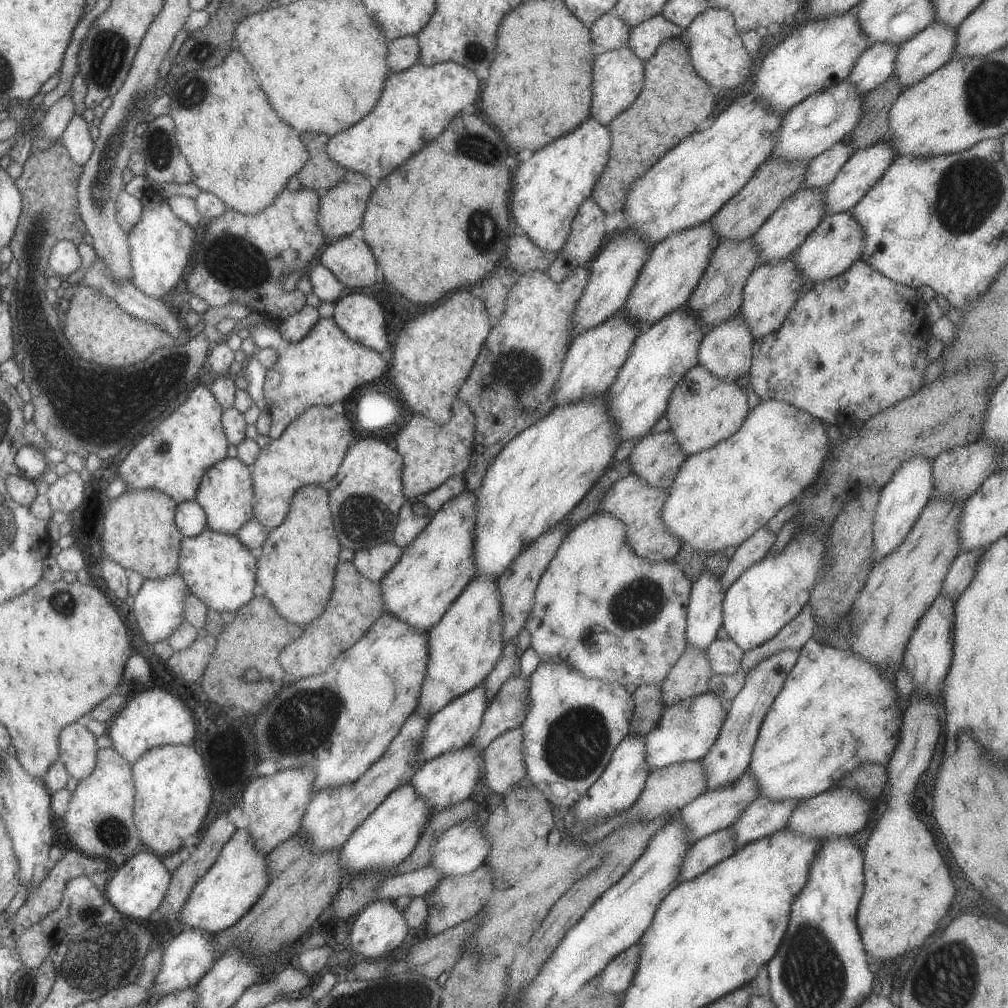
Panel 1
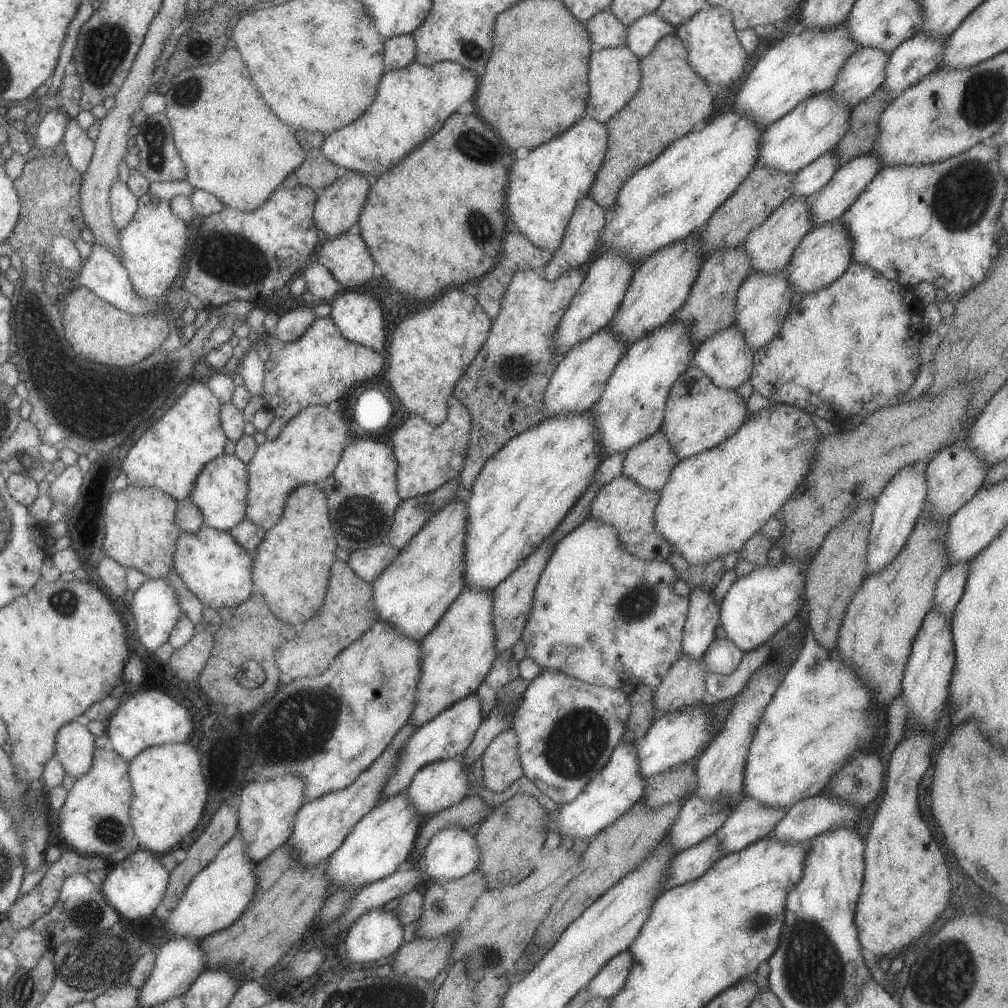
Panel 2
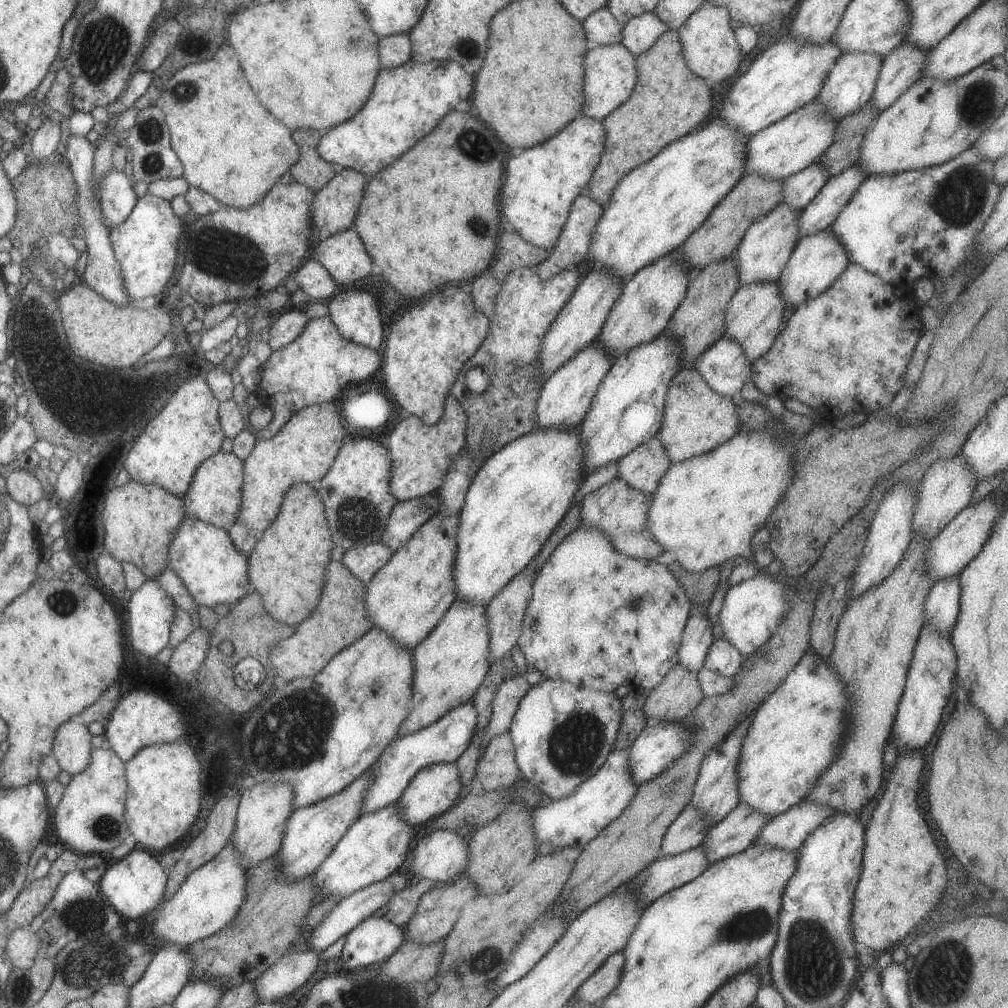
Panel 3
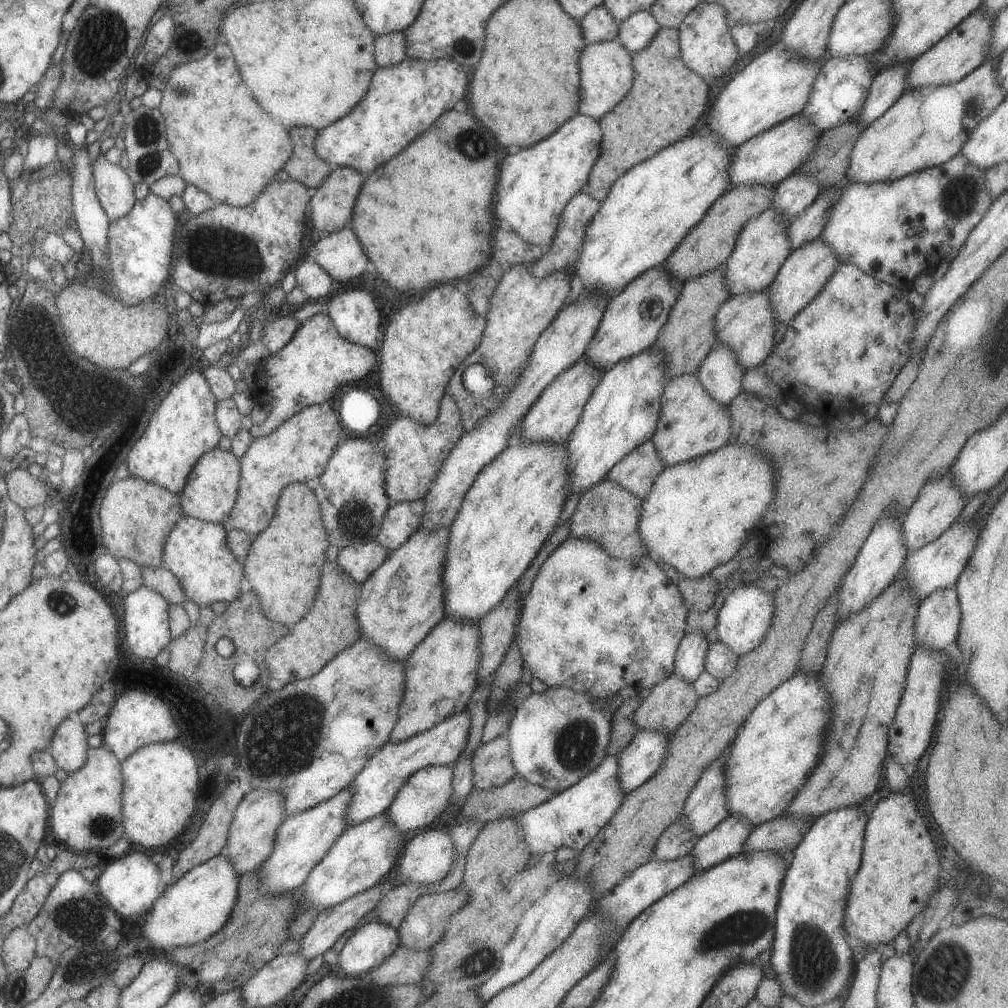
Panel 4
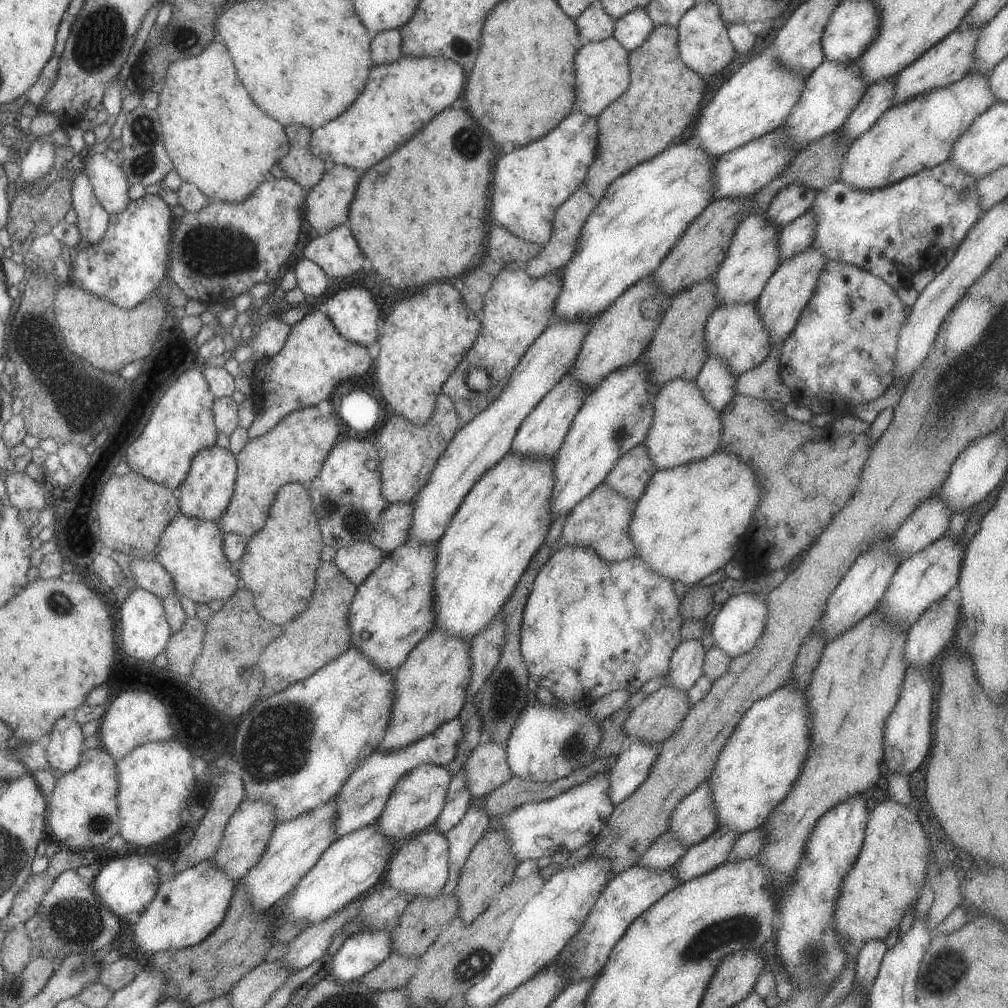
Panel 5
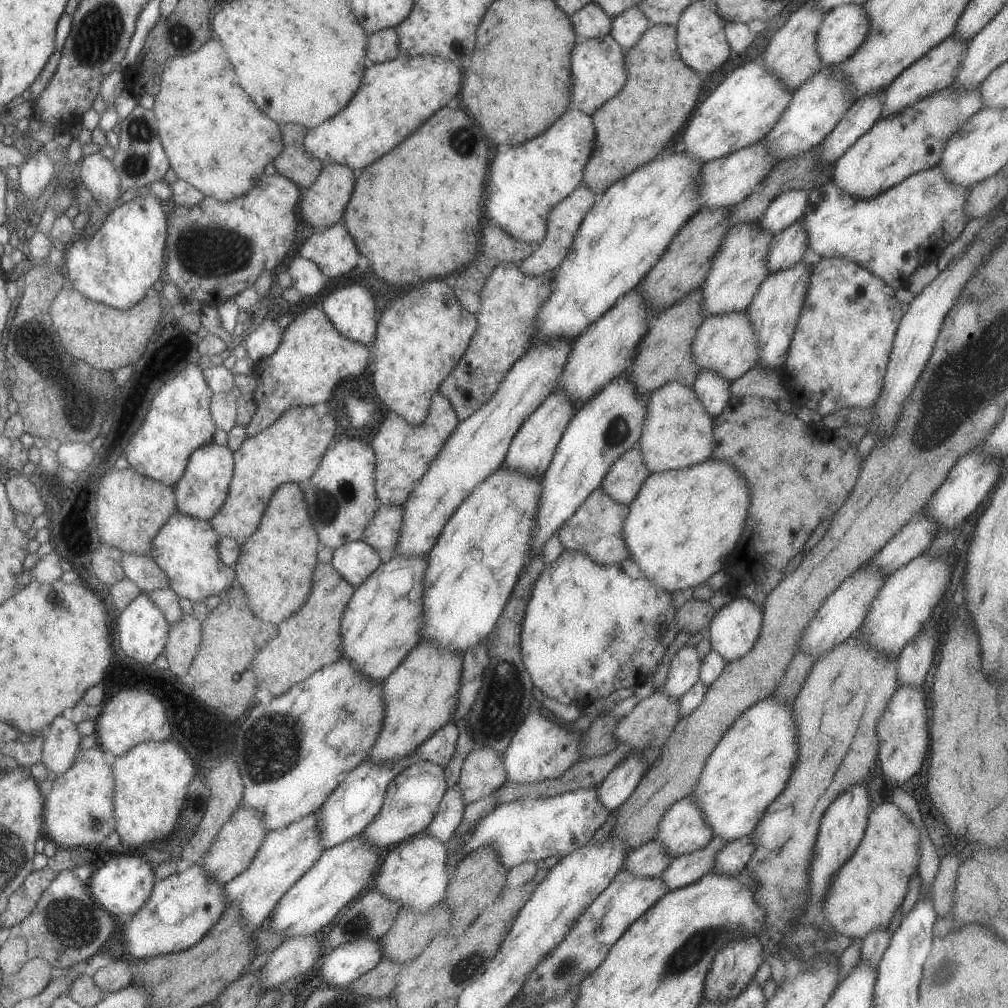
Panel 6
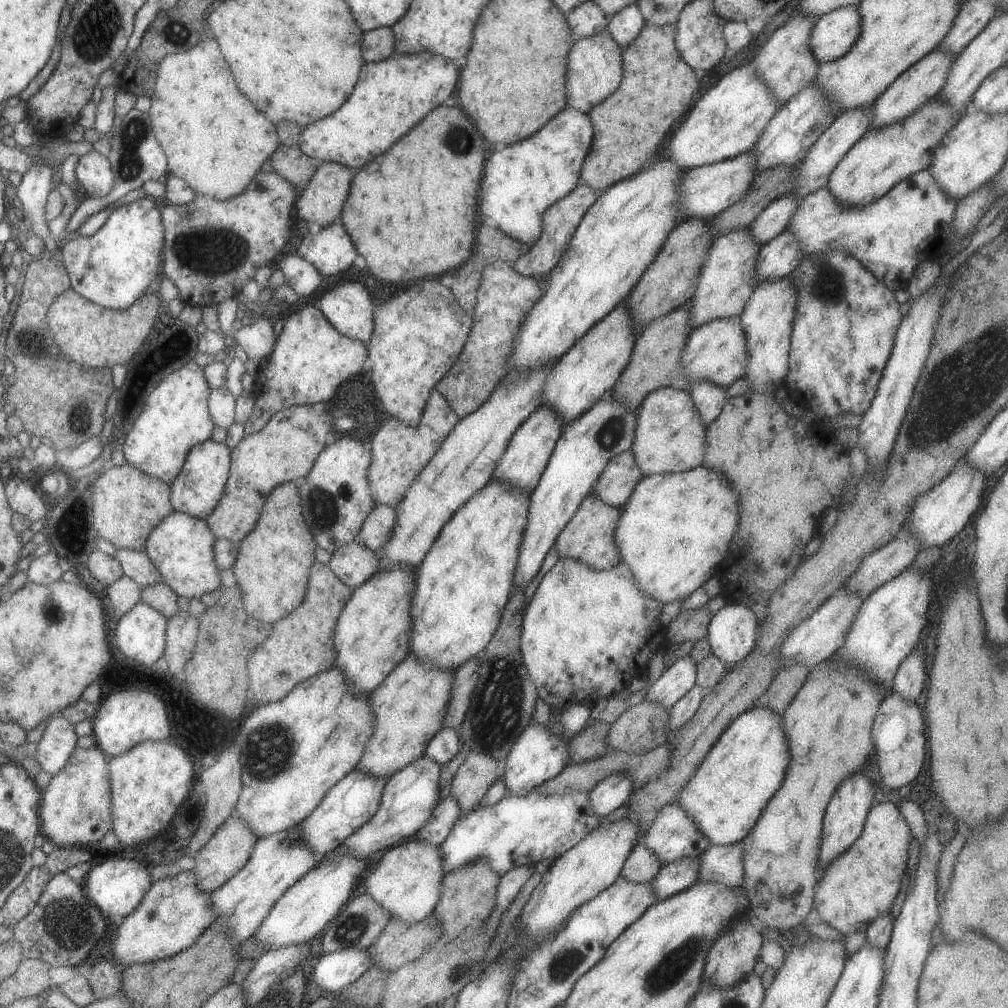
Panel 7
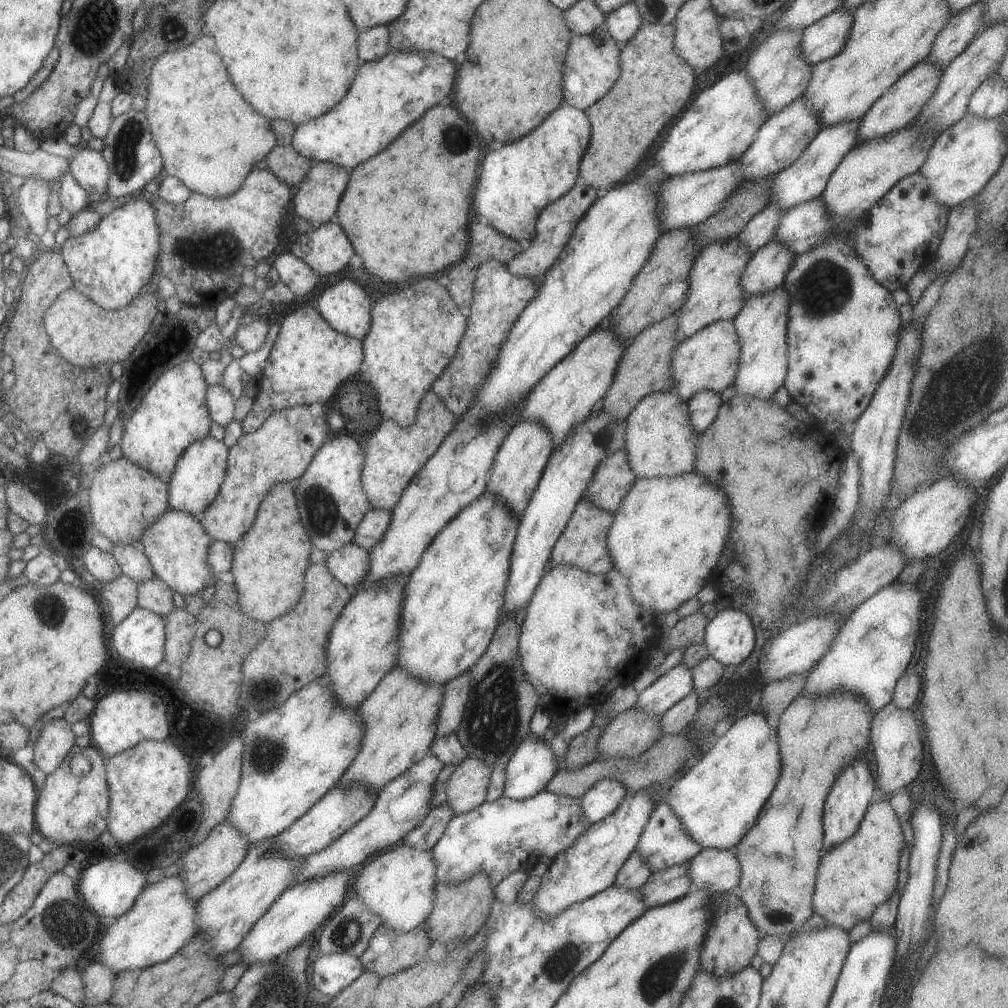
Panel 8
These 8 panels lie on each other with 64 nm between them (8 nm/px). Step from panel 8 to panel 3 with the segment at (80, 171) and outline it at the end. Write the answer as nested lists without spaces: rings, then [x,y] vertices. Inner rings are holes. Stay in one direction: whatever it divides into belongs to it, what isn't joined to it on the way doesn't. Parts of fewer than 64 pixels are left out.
[[[111,168],[99,182],[99,204],[107,225],[116,227],[125,222],[137,199],[123,172]]]

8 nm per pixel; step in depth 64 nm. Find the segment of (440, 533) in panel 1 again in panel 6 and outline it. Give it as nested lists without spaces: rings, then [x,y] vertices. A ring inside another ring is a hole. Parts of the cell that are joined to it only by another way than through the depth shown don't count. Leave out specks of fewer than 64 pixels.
[[[392,553],[388,562],[380,563],[360,585],[354,587],[343,610],[340,626],[342,656],[373,682],[383,682],[421,640],[425,568],[425,555]]]

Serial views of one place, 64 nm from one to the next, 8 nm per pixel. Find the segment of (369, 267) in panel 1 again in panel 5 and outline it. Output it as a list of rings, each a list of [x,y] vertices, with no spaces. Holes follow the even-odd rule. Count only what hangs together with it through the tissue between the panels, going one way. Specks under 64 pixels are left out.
[[[348,225],[336,226],[305,246],[302,255],[314,262],[329,278],[345,278],[361,269],[361,252]]]

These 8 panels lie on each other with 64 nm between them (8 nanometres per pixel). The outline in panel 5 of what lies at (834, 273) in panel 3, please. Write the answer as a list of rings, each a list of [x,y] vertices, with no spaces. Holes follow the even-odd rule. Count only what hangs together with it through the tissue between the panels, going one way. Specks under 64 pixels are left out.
[[[807,246],[805,250],[797,252],[793,258],[780,261],[775,272],[765,282],[755,304],[757,304],[757,314],[761,316],[763,328],[769,336],[771,352],[779,352],[785,336],[789,336],[789,332],[793,330],[797,318],[817,288],[817,278],[821,274],[825,262],[827,262],[827,258],[821,252],[817,252],[813,246]]]

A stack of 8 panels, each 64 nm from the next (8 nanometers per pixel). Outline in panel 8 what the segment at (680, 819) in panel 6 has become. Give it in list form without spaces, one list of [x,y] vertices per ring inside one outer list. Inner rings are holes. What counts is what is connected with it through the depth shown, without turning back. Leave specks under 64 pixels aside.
[[[663,802],[653,809],[634,850],[639,850],[645,856],[649,870],[657,871],[688,862],[695,854],[699,854],[703,848],[697,842],[691,840],[691,836],[685,832],[685,828],[677,820],[677,816],[671,812],[670,806]]]

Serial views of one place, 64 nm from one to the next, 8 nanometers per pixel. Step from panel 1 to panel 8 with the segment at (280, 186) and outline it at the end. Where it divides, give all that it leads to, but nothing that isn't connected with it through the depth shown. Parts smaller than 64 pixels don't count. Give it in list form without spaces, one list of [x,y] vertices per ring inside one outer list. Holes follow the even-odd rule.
[[[203,33],[181,50],[163,53],[155,59],[148,75],[148,94],[143,112],[149,124],[155,148],[163,160],[163,173],[178,178],[193,193],[213,198],[225,198],[237,192],[245,176],[255,169],[255,163],[275,146],[275,134],[270,120],[253,112],[253,108],[233,88],[211,35]]]

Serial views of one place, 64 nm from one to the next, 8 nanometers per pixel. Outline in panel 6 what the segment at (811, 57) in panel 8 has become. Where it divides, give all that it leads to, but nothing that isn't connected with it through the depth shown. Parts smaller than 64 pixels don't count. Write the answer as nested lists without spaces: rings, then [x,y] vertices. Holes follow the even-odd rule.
[[[841,4],[823,16],[815,36],[815,48],[823,65],[847,60],[869,34],[869,16],[863,4]]]

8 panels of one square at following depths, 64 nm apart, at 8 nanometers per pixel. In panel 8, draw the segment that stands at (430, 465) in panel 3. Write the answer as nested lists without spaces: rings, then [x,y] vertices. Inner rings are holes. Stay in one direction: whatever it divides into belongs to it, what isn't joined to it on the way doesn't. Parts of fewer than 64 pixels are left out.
[[[431,390],[425,392],[425,396],[421,398],[421,404],[417,406],[417,414],[413,424],[410,424],[408,427],[400,427],[393,420],[383,419],[381,421],[380,426],[376,428],[371,436],[365,442],[361,442],[365,452],[365,462],[363,462],[361,471],[361,486],[363,486],[363,492],[365,492],[371,508],[393,510],[403,489],[409,484],[415,473],[425,464],[425,461],[429,460],[430,456],[433,456],[433,453],[439,448],[439,445],[452,430],[455,423],[456,417],[454,414],[449,412],[448,408],[445,408],[441,398]]]

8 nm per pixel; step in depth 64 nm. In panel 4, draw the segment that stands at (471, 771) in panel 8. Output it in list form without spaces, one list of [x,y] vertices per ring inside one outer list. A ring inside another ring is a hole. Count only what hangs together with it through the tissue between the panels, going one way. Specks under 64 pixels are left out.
[[[505,735],[478,746],[471,764],[473,790],[487,791],[500,787],[517,776],[511,764],[509,742]]]

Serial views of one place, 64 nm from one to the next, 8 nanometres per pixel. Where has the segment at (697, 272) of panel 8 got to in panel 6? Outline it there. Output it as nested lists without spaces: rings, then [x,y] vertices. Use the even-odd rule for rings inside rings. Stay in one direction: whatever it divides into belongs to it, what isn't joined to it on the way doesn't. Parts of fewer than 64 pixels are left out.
[[[743,222],[730,227],[711,259],[709,272],[701,286],[703,288],[701,310],[705,312],[704,317],[746,310],[757,288],[769,274],[765,258],[769,254],[771,237],[771,234],[763,232],[755,222]]]

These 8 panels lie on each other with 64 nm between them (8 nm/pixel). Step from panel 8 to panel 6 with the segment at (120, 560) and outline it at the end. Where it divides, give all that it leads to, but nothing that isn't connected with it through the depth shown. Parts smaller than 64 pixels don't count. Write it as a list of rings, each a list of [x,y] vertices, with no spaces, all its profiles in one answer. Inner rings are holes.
[[[122,552],[119,566],[127,577],[140,592],[151,592],[159,588],[169,587],[169,580],[163,574],[163,570],[155,564],[155,561],[147,556],[125,554]]]

